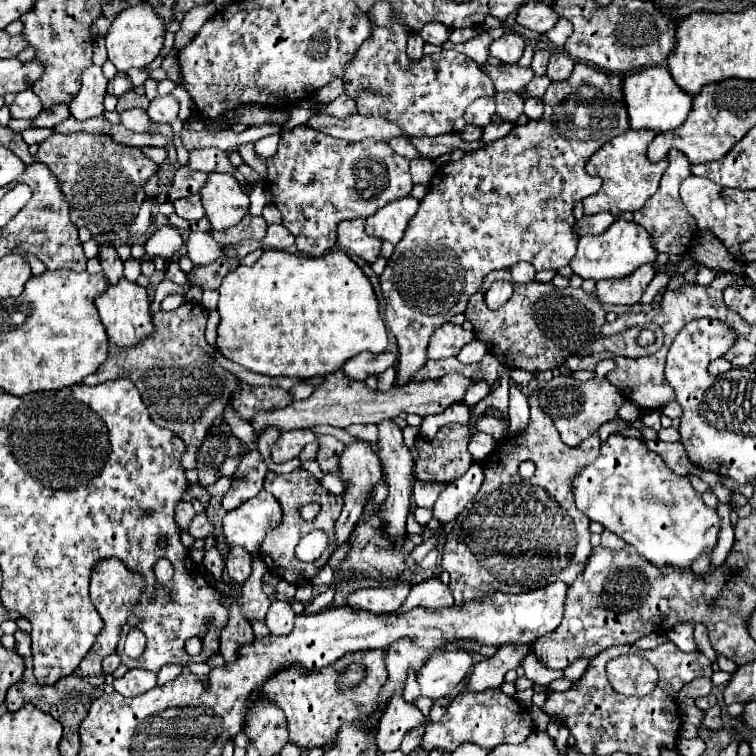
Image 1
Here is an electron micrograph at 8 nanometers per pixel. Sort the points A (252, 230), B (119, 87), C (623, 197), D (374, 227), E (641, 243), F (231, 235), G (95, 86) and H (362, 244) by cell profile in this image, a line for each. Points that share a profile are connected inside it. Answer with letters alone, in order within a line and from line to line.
A F
B
C
D
E
G
H

